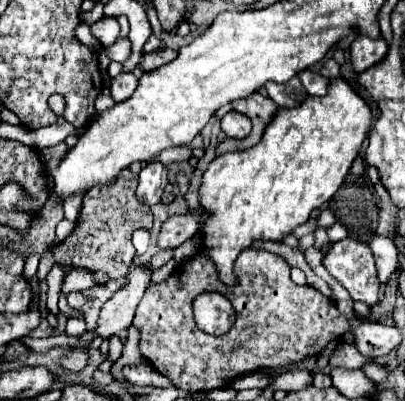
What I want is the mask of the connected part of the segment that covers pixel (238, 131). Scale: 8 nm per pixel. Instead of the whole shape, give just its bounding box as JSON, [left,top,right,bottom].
[222,111,252,139]

